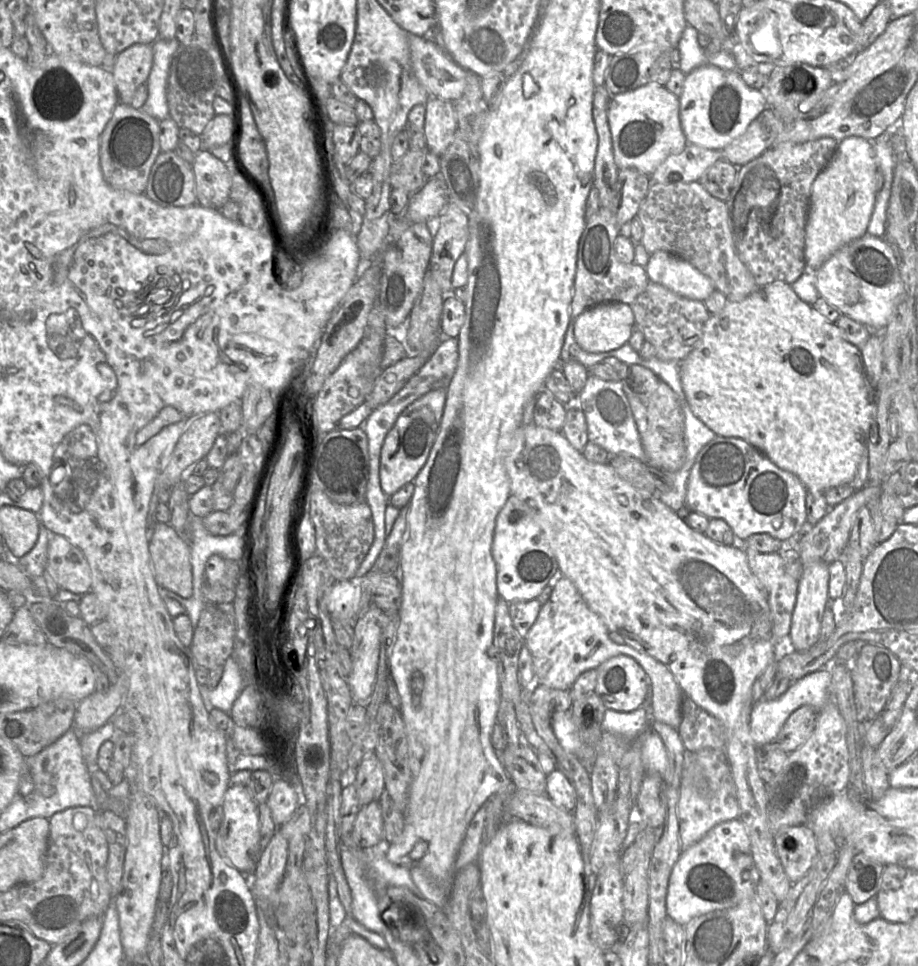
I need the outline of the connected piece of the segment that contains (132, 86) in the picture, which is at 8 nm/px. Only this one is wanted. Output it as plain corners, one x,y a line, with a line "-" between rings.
134,44
112,61
112,72
119,103
130,104
140,85
146,84
153,64
152,44

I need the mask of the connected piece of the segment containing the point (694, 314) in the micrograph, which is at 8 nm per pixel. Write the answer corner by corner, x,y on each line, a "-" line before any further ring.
649,281
644,291
630,304
635,326
644,334
663,361
682,361
699,343
710,313
702,301
680,296
661,284

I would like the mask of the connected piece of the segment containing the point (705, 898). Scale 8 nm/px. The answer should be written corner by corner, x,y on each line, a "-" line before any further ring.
740,818
719,821
699,841
682,850
669,877
666,914
684,926
699,915
738,905
754,894
758,882
744,823

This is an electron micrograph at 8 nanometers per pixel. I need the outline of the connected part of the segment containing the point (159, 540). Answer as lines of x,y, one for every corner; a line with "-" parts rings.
157,523
149,541
154,578
159,587
187,598
193,592
190,548
170,523

